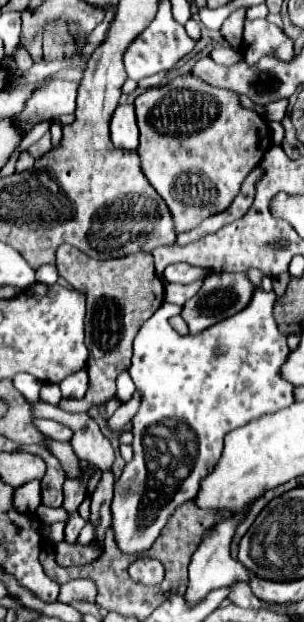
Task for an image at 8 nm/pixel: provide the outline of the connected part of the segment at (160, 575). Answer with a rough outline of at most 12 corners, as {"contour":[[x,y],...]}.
{"contour":[[140,558],[128,568],[134,582],[158,586],[164,566],[154,558]]}

